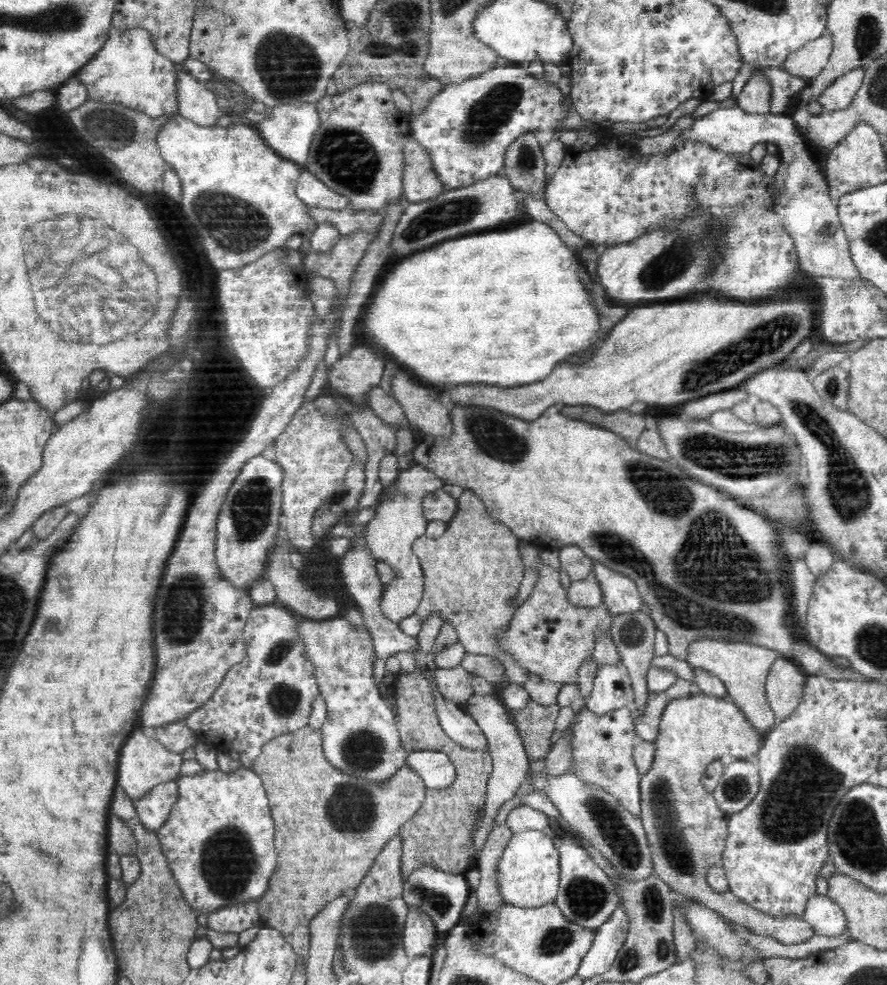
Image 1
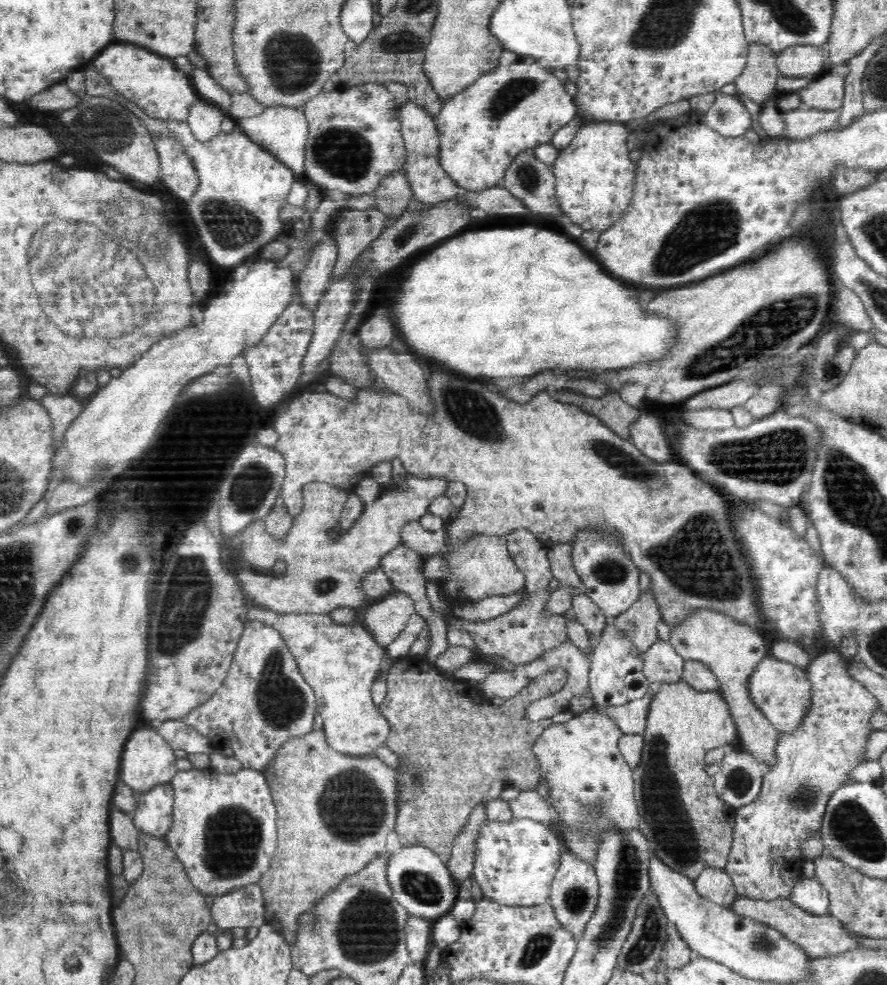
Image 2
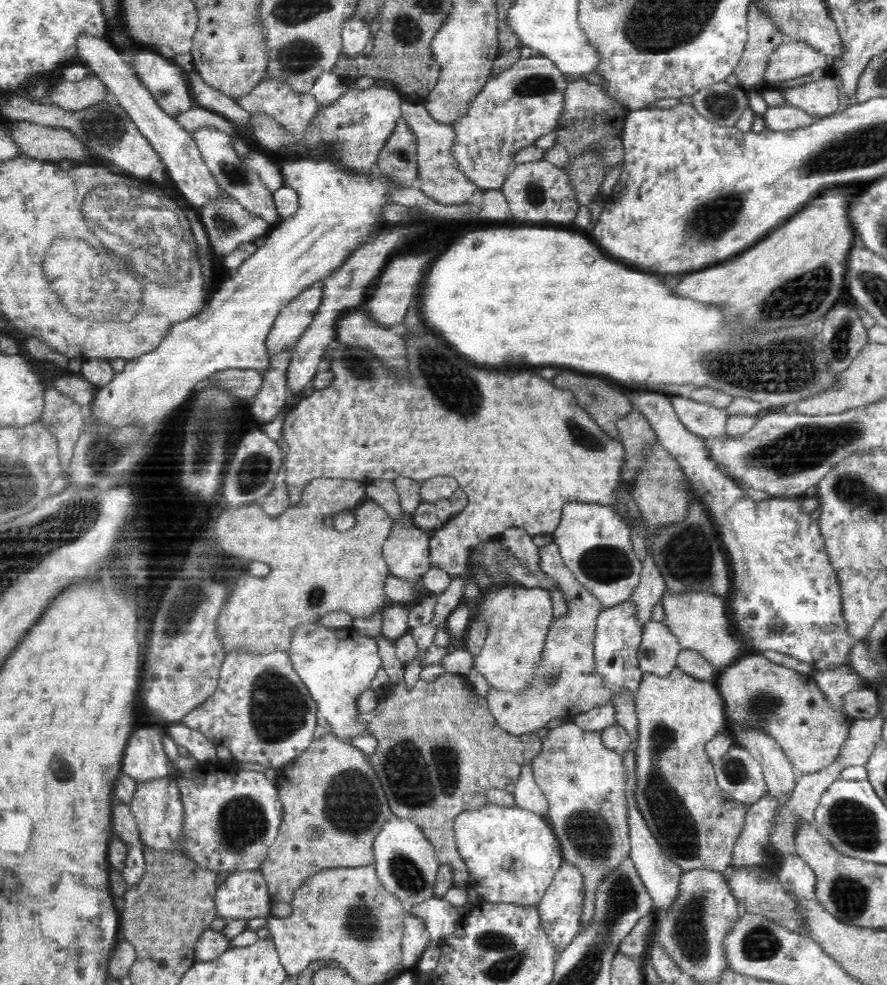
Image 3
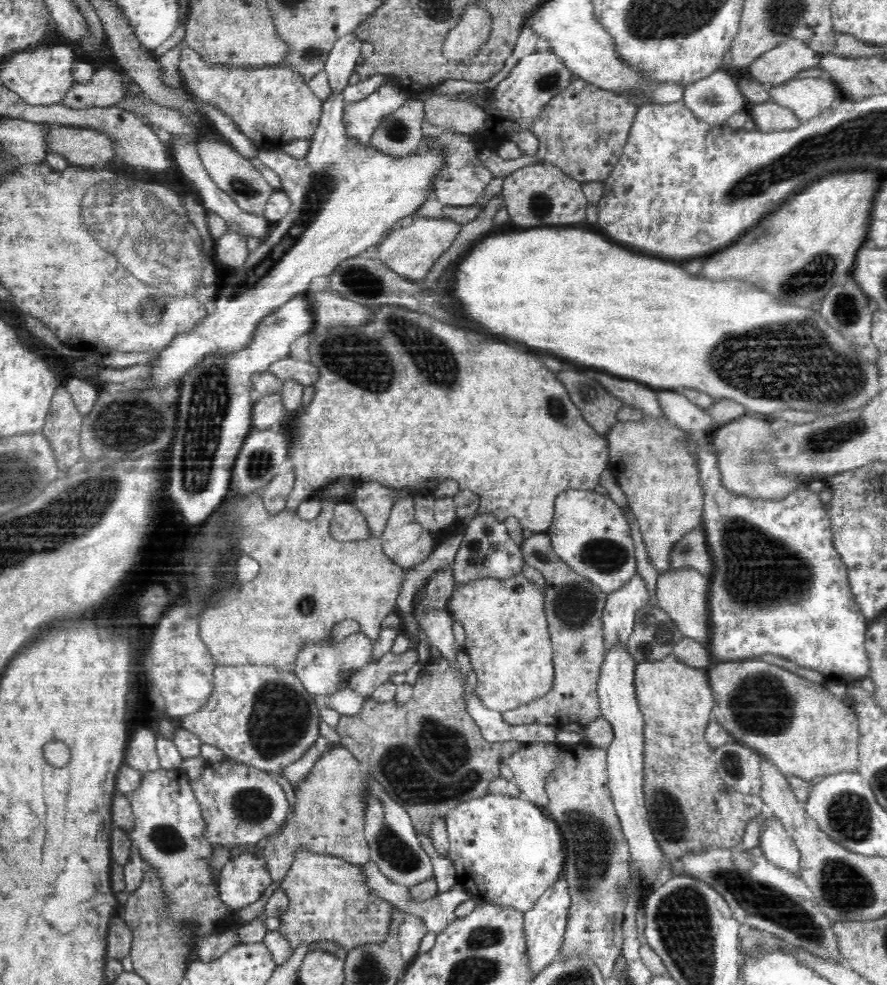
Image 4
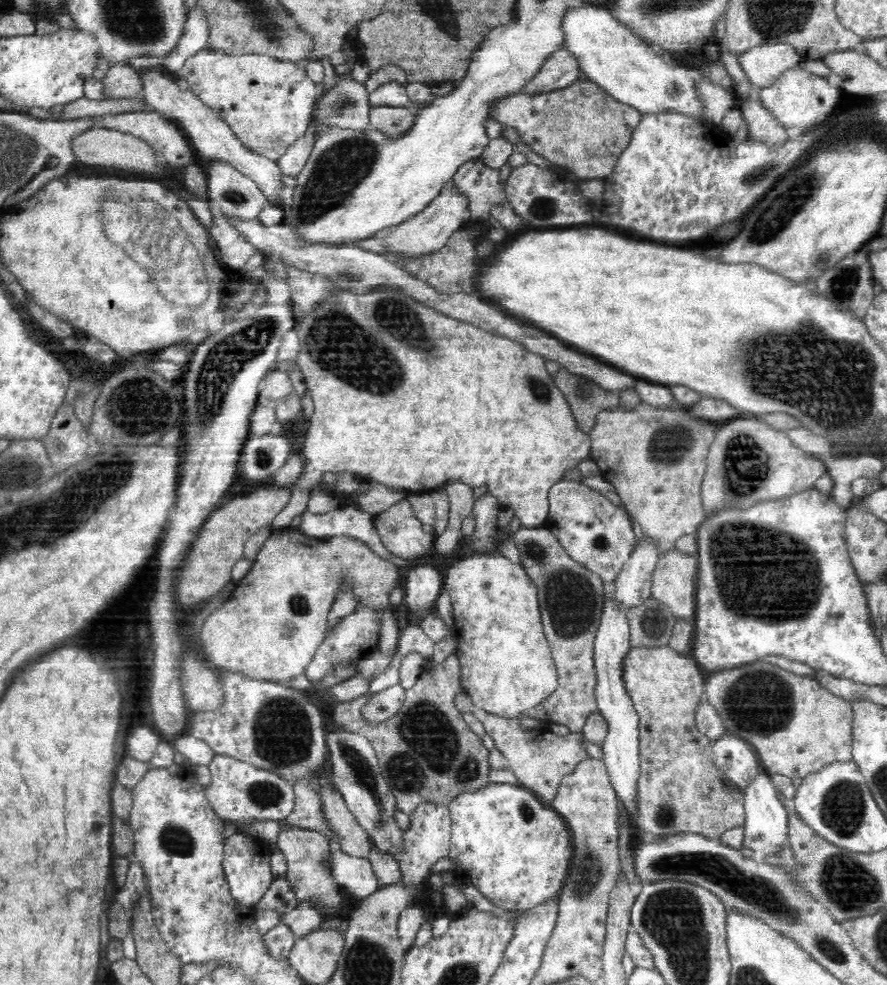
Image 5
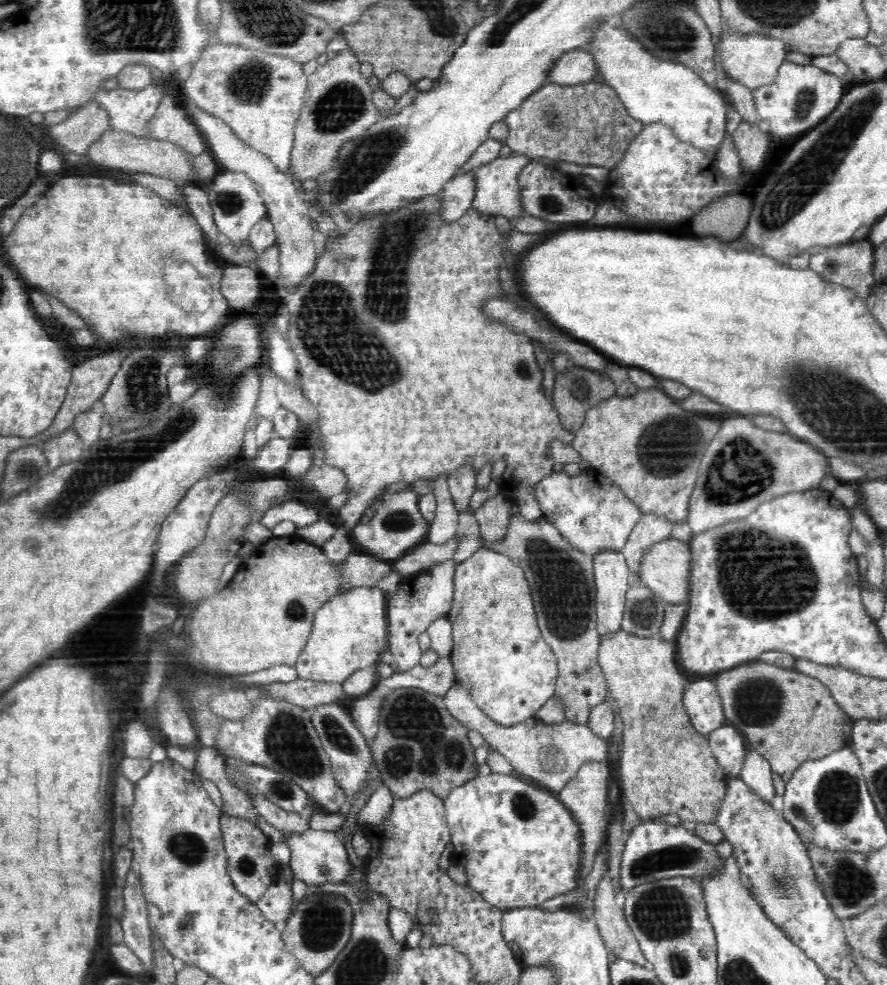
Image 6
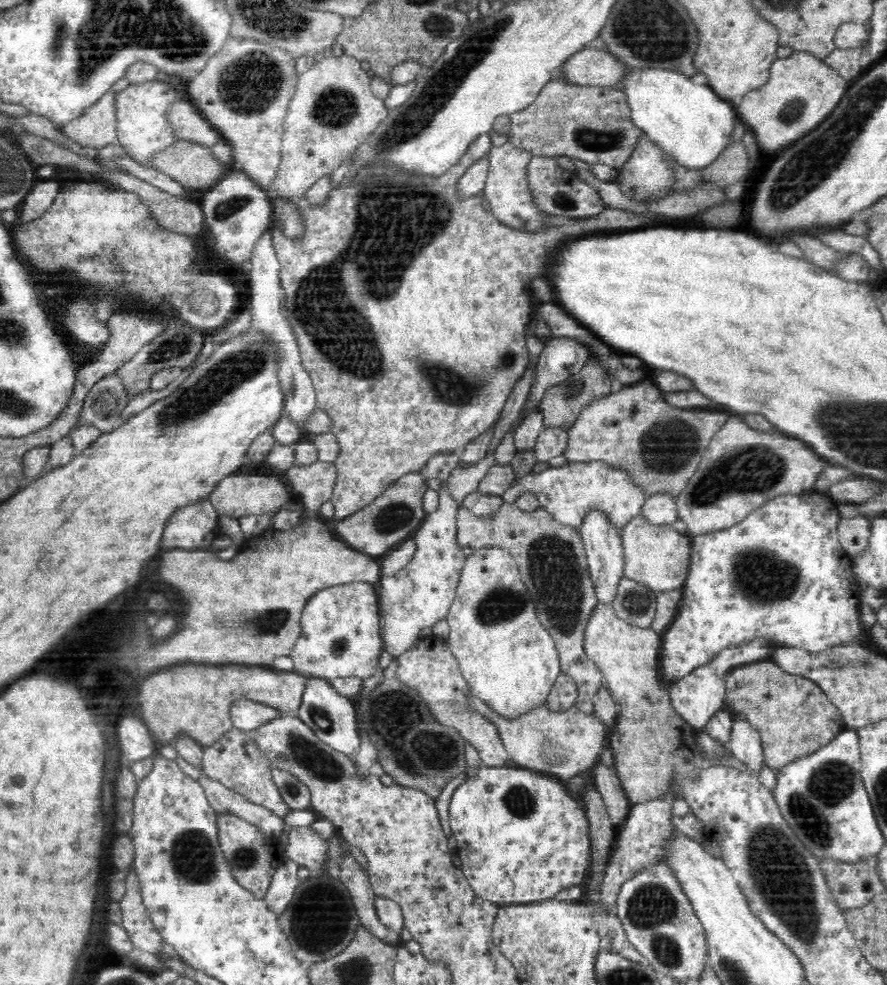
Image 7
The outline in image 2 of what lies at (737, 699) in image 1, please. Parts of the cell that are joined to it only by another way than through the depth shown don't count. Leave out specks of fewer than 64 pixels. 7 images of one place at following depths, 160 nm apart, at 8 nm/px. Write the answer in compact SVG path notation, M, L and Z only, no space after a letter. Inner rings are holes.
M712 610L692 611L691 615L680 623L679 627L671 628L670 645L684 660L696 660L710 667L718 677L719 693L728 703L731 719L739 732L739 749L746 750L756 760L764 764L776 761L773 749L780 738L780 733L770 720L756 708L750 695L750 678L755 668L764 657L770 656L771 642L744 624L736 620L728 620L728 615L720 616L720 612Z

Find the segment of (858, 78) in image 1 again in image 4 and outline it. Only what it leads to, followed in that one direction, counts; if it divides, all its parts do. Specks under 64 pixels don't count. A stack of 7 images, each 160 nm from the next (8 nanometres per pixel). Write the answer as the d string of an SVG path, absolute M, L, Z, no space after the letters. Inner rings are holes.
M792 78L774 85L769 98L780 106L791 108L800 122L805 122L832 108L840 92L833 82L820 78Z

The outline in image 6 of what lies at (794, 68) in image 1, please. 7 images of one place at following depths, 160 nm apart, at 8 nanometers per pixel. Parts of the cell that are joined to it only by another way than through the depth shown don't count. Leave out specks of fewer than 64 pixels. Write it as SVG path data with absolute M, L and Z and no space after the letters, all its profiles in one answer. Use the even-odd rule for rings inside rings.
M727 32L722 34L716 46L717 68L728 73L728 77L748 89L756 89L776 81L780 65L785 62L787 49L782 40L760 35L738 36Z

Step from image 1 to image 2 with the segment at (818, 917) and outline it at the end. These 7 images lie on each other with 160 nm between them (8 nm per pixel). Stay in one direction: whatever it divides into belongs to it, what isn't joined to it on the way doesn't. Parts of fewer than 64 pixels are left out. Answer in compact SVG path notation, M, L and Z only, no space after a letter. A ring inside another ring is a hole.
M803 876L790 896L791 901L814 915L829 914L829 896L822 883L815 877Z

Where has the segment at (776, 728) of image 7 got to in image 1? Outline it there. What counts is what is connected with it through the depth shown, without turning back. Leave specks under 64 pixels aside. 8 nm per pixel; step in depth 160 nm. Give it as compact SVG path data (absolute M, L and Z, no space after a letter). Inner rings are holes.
M782 656L771 666L767 674L767 701L778 722L786 720L800 704L807 675L798 664Z

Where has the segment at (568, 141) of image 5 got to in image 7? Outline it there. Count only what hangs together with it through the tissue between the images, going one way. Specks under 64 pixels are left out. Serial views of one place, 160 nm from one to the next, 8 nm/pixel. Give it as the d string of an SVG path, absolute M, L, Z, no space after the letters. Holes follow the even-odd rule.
M549 81L532 104L524 110L512 113L509 117L511 122L508 132L509 142L533 156L554 158L566 156L589 165L607 164L616 170L628 162L640 136L644 133L632 122L628 99L618 88L568 85L562 81Z

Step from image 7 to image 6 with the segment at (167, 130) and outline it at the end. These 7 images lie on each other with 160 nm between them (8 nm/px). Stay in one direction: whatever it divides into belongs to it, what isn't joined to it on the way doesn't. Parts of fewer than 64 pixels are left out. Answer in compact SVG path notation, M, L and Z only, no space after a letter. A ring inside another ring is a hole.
M155 82L142 90L102 88L96 92L93 100L108 111L112 129L144 138L149 136L145 125L156 114L156 108L165 95L164 86Z

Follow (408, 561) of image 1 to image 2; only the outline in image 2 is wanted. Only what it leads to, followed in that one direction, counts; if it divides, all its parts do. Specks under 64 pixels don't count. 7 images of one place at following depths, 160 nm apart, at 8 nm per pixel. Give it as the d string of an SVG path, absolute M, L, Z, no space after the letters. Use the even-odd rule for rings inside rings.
M407 476L407 487L402 489L391 489L390 494L382 494L372 504L368 504L362 512L362 516L352 524L352 528L346 534L340 534L338 540L332 540L328 532L332 532L340 521L342 510L353 492L345 492L340 488L333 487L326 483L308 483L303 488L303 508L302 514L293 520L292 528L288 536L279 542L266 531L264 523L252 524L248 530L240 534L236 540L236 548L240 548L242 561L250 564L260 563L263 565L279 566L283 568L284 576L265 576L264 574L254 574L249 570L238 572L241 590L248 596L248 600L253 602L253 606L262 610L269 610L276 614L329 614L336 608L349 606L353 609L364 606L363 626L370 632L373 638L383 647L387 647L394 640L398 639L400 632L404 631L406 623L415 614L415 604L407 593L393 591L386 595L380 602L370 602L370 598L365 598L362 591L362 577L372 573L381 567L381 560L388 553L392 552L400 543L403 543L403 528L410 523L418 523L422 516L429 512L429 507L435 498L443 496L448 488L446 479L436 477L416 477Z

